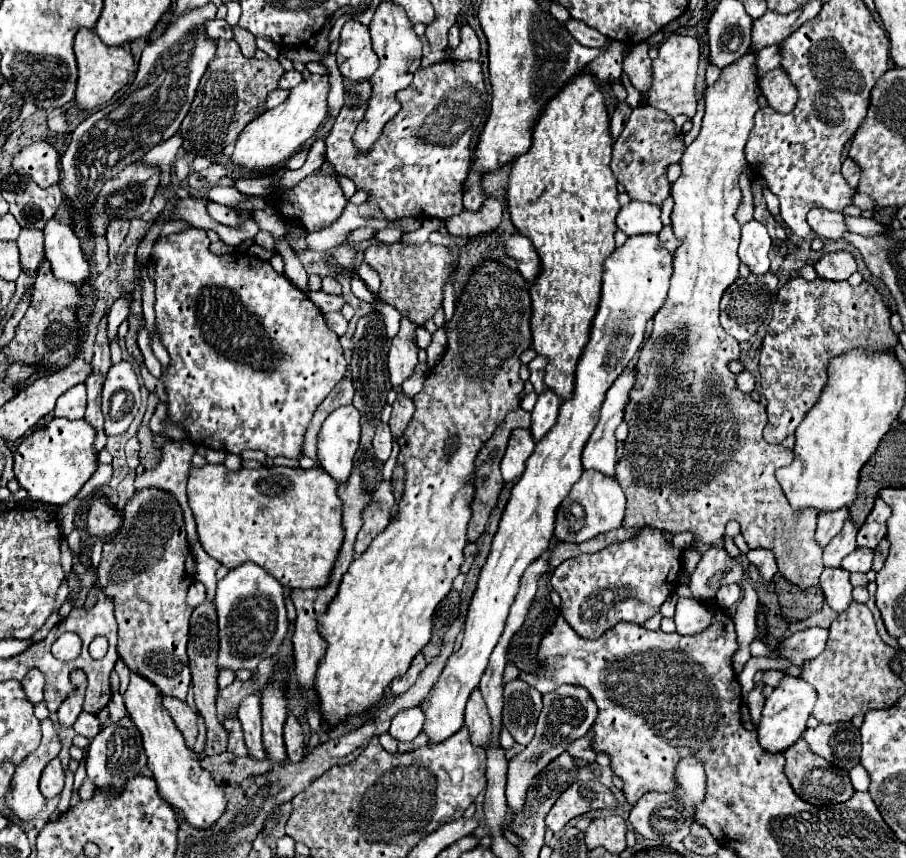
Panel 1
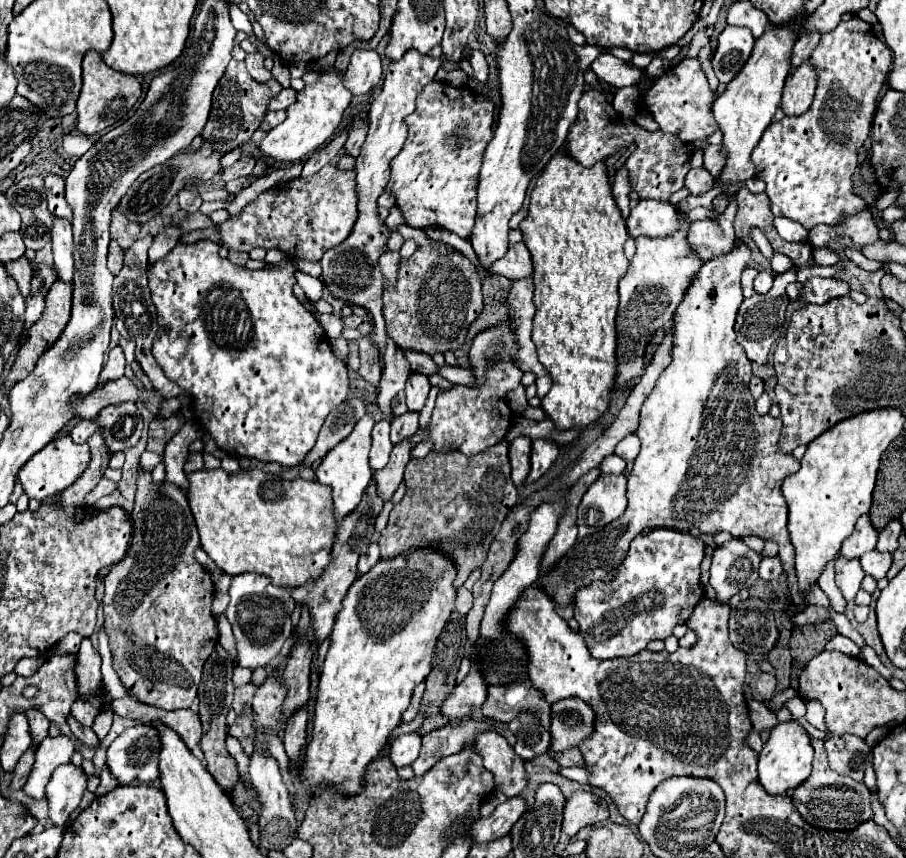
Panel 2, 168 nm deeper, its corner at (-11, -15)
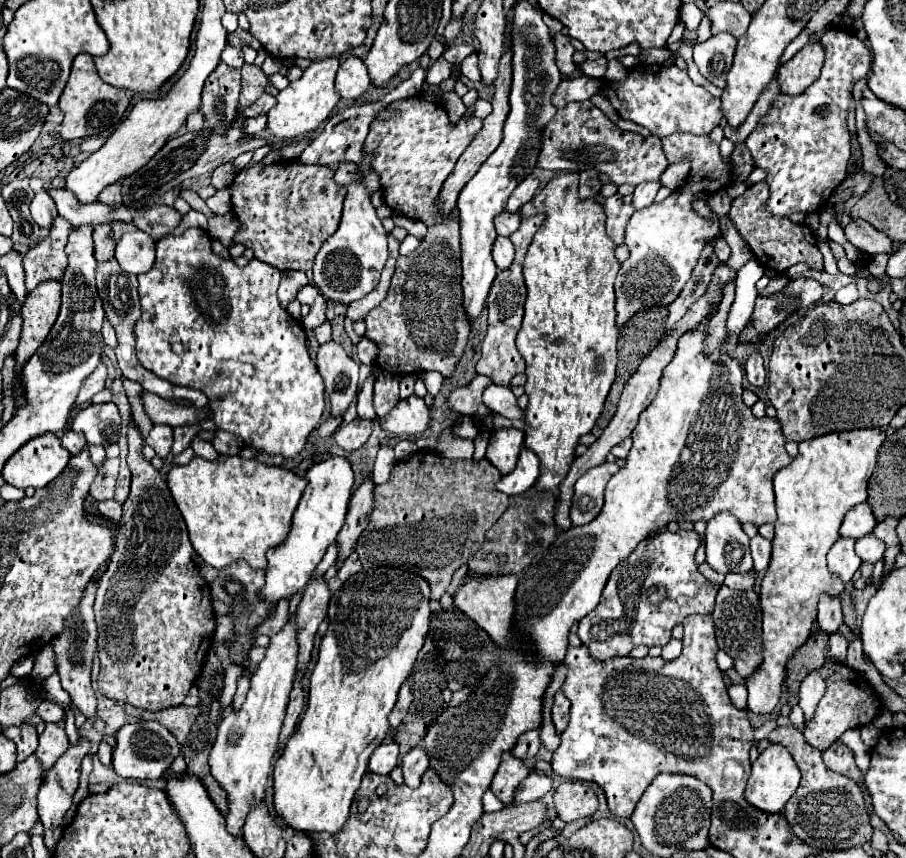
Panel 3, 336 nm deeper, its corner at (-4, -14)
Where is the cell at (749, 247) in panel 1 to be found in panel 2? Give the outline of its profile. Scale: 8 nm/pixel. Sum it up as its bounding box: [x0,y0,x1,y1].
[753,271,773,293]

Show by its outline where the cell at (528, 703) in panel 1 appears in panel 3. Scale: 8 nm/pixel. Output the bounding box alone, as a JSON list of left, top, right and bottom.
[512,730,540,760]

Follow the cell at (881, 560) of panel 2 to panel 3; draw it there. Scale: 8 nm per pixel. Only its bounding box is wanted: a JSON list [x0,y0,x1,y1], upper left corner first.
[856,534,884,564]

